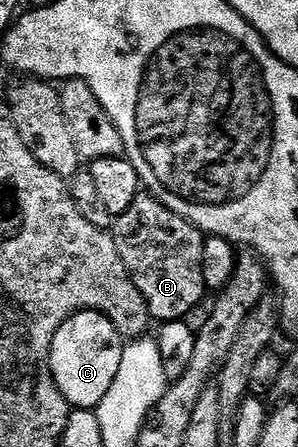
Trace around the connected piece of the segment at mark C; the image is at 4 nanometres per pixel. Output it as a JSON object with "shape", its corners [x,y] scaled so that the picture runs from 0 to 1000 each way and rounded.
{"shape":[[[268,696],[238,705],[195,745],[181,745],[174,779],[161,785],[168,846],[201,872],[205,895],[245,915],[315,915],[356,888],[396,823],[409,817],[409,790],[423,774],[396,736],[352,705],[326,696]]]}

